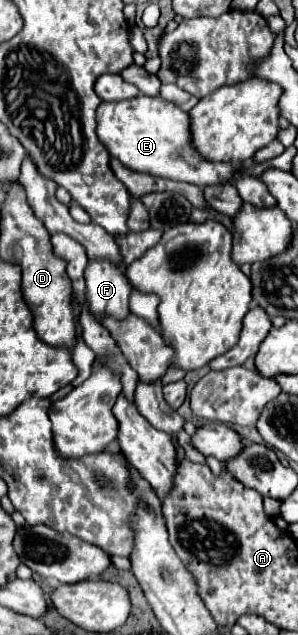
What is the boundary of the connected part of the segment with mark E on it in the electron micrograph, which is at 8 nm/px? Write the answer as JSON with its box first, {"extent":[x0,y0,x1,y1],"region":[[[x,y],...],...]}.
{"extent":[96,94,240,188],"region":[[[140,94],[140,98],[126,102],[102,102],[96,120],[98,138],[106,144],[110,156],[118,158],[134,172],[146,172],[168,180],[182,180],[200,188],[234,184],[240,172],[240,166],[230,162],[210,162],[200,156],[190,138],[190,114],[172,102],[162,100],[160,96],[150,98]]]}

